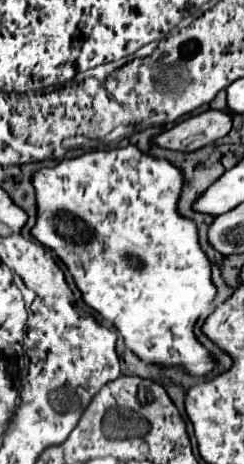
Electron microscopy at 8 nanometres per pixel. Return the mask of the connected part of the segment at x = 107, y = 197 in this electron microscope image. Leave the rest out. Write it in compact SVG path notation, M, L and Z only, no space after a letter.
M136 146L96 150L78 158L62 160L56 168L42 168L32 177L37 205L37 221L32 228L32 236L46 248L52 248L62 262L66 258L64 264L74 276L84 302L106 320L114 322L122 338L140 336L138 342L134 340L130 342L132 346L128 346L140 360L162 366L184 366L190 374L204 376L214 368L214 360L196 340L192 328L196 318L206 310L208 302L216 294L216 288L210 282L210 260L198 244L196 228L148 228L196 226L192 220L186 220L176 212L182 184L184 178L176 166L168 164L168 160L152 158Z

